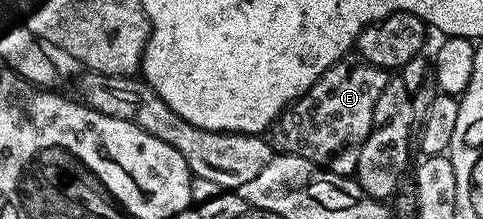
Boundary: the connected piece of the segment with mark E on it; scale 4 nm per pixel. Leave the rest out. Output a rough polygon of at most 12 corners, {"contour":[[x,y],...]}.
{"contour":[[352,52],[280,112],[271,147],[354,175],[388,71]]}

